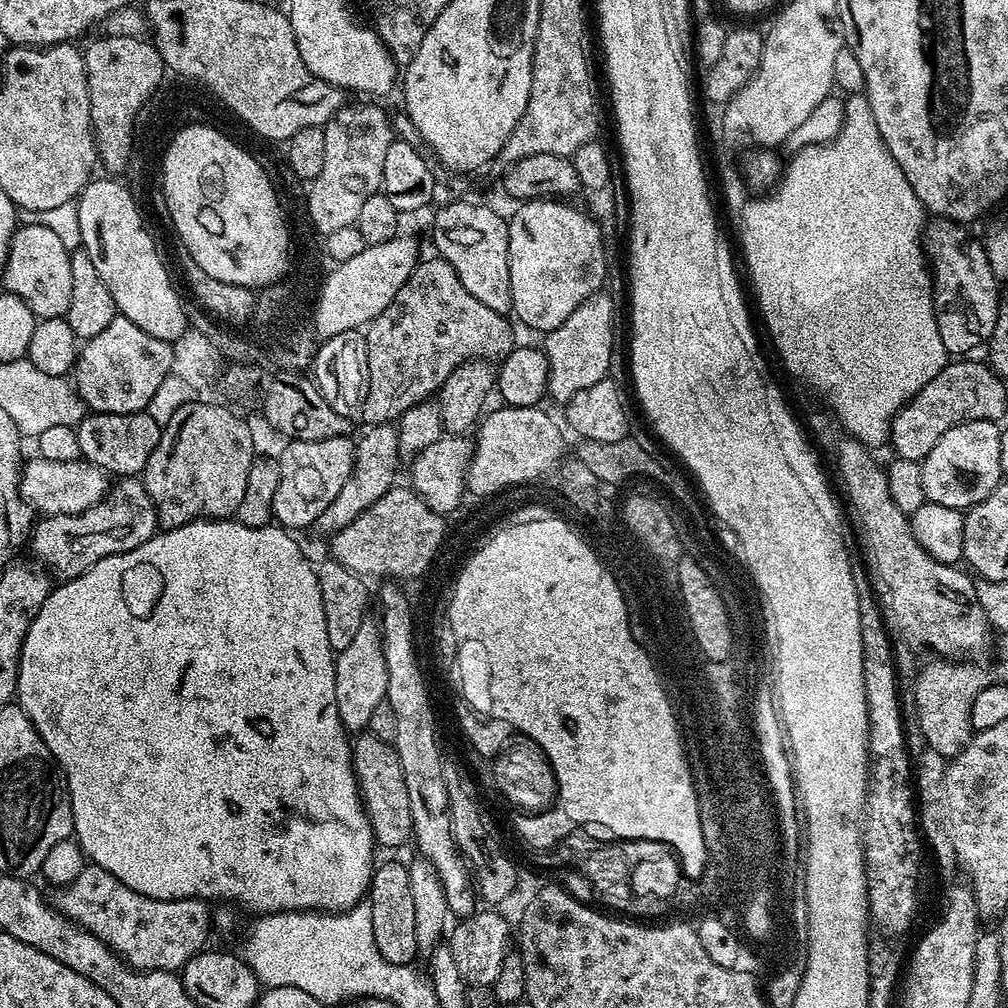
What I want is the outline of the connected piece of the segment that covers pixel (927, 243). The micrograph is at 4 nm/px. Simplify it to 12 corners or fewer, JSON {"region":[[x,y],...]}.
{"region":[[932,218],[922,247],[950,354],[991,340],[1001,285],[963,223]]}

